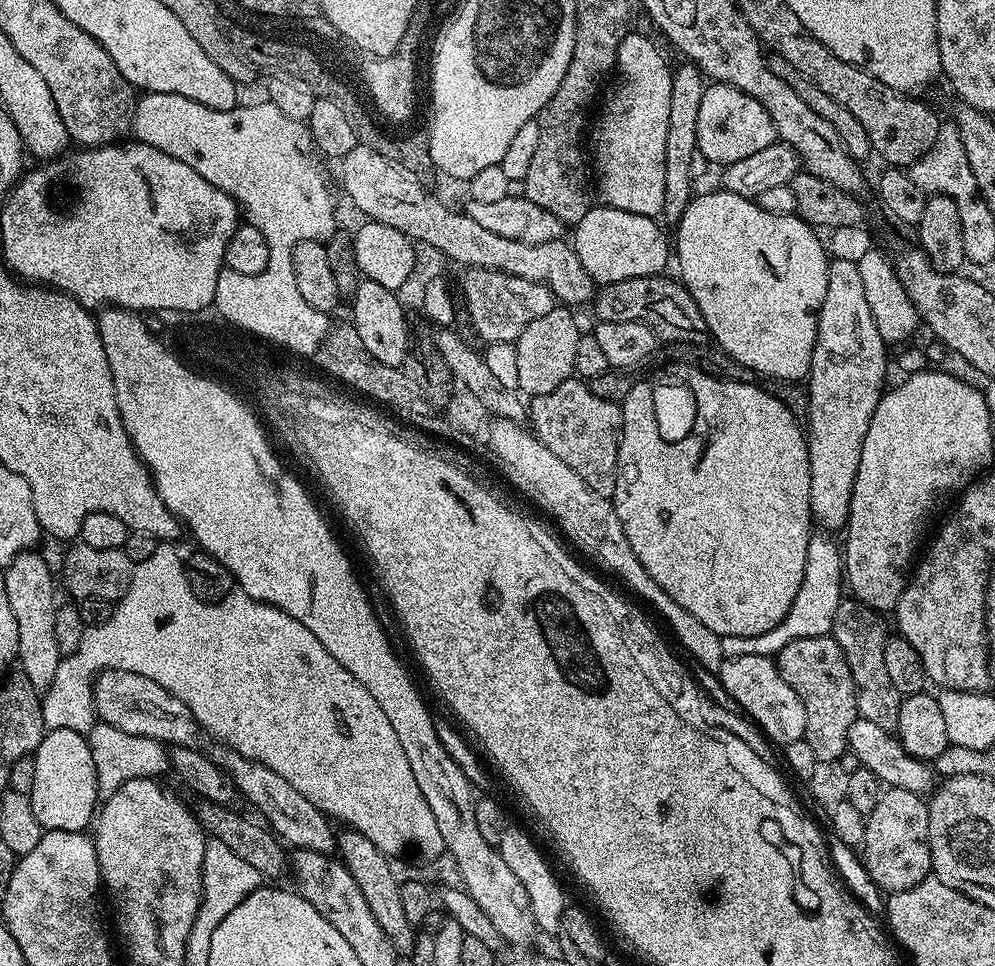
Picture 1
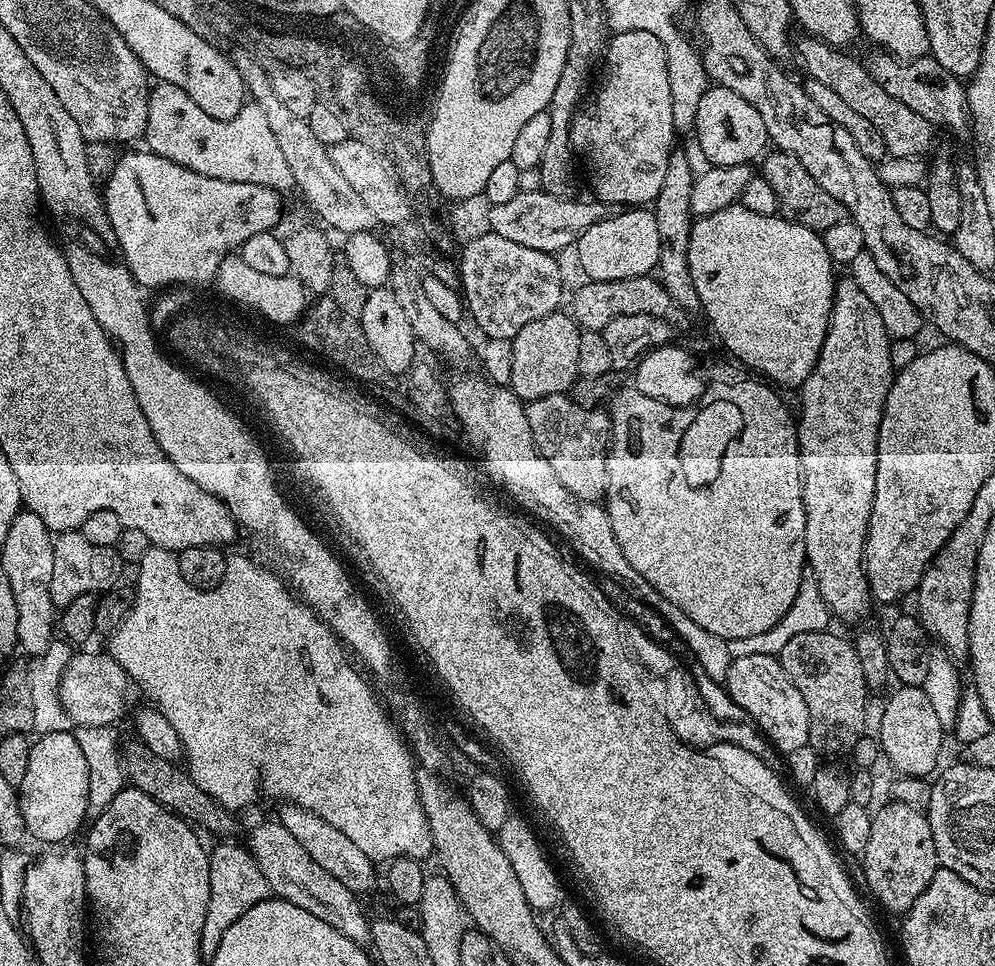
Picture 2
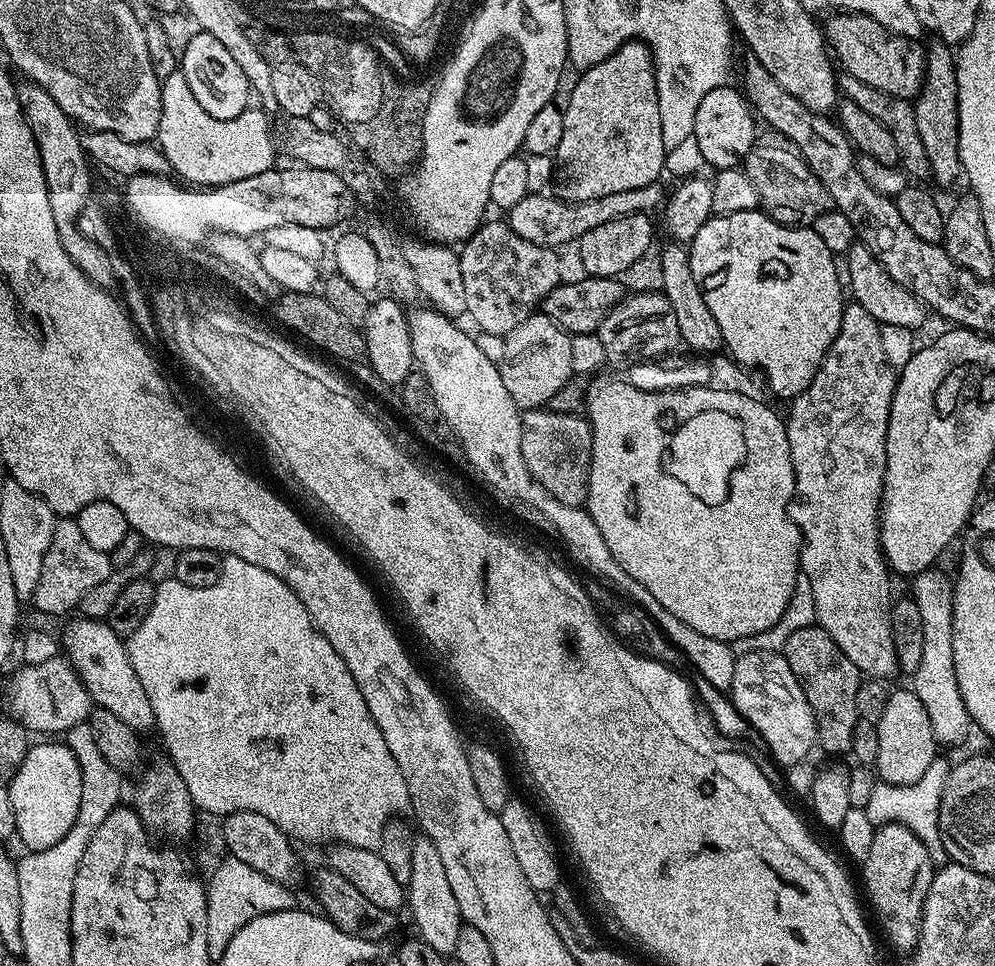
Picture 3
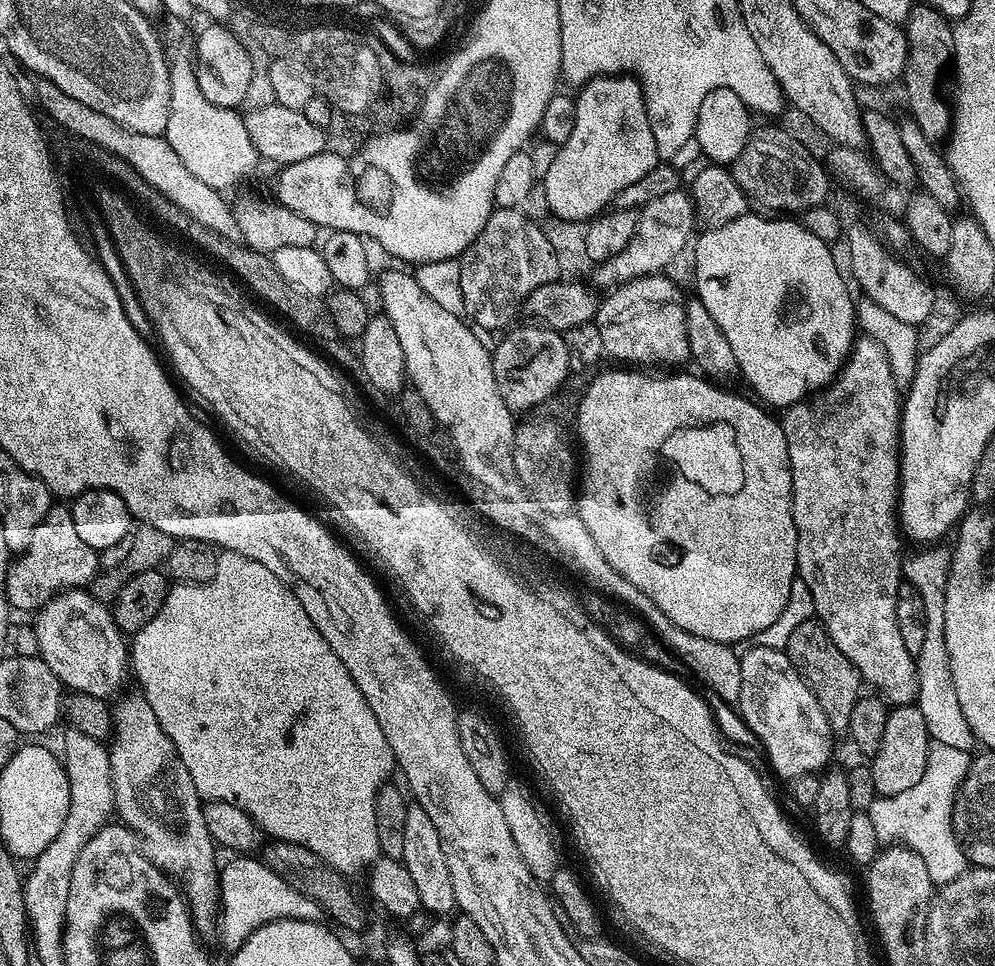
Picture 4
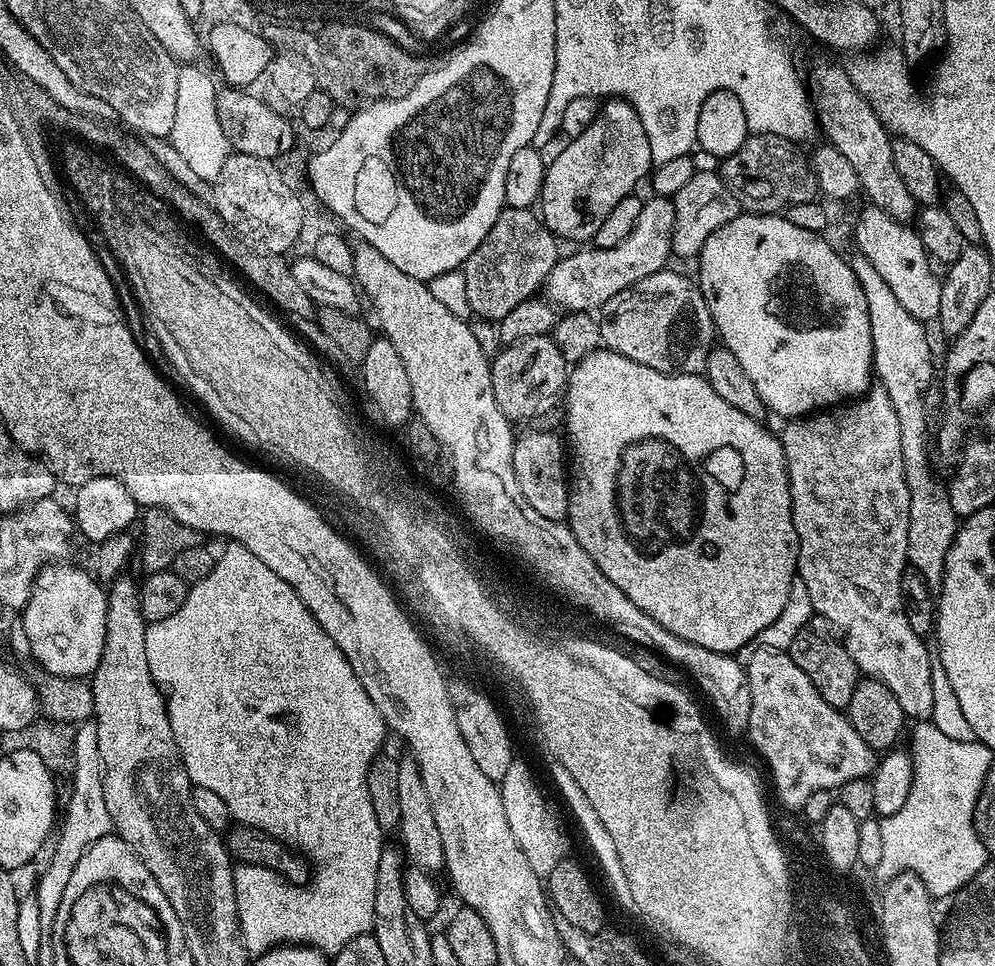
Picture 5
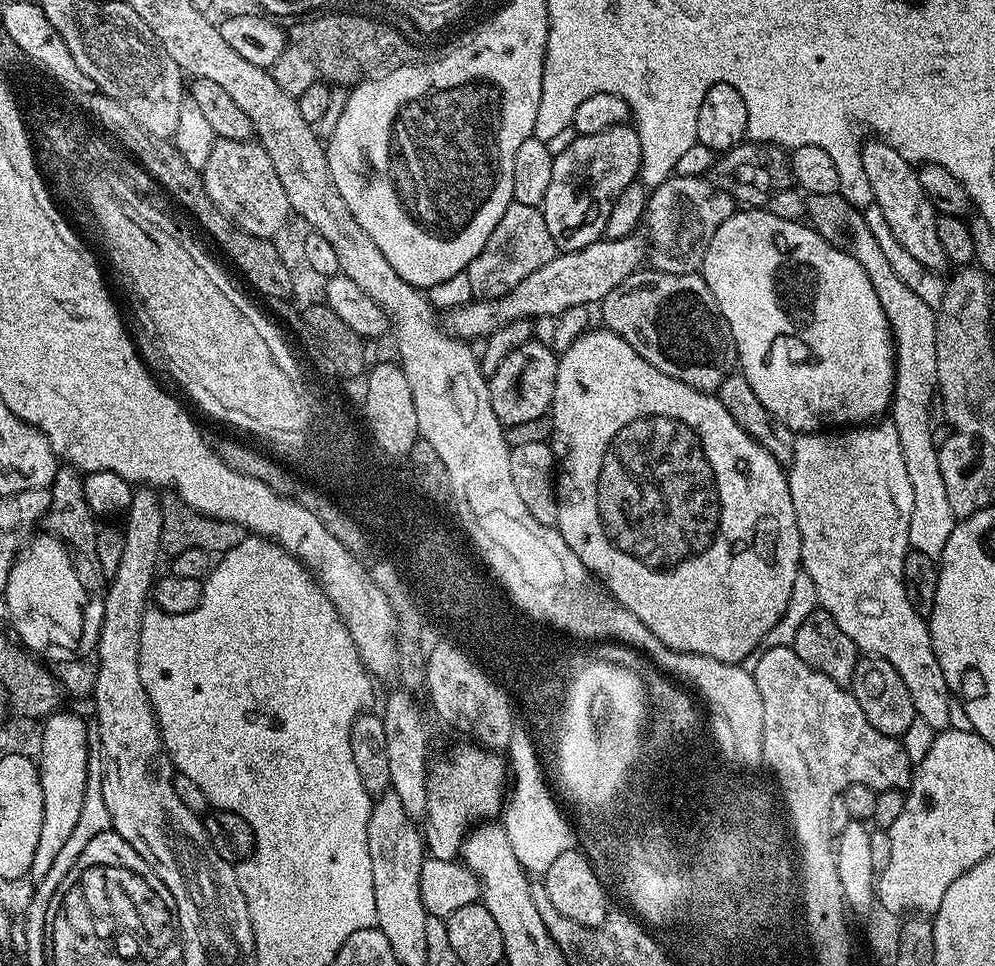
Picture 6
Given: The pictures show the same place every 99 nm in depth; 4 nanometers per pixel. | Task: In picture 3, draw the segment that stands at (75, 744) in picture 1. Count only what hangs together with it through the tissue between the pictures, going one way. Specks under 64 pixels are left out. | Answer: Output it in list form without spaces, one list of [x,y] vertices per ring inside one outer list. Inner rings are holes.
[[[33,743],[29,747],[25,760],[18,766],[17,772],[10,779],[7,790],[10,806],[14,810],[16,836],[25,844],[28,852],[37,852],[54,846],[54,842],[62,842],[62,838],[66,838],[66,830],[70,830],[70,826],[74,826],[74,818],[78,818],[78,802],[82,800],[82,774],[67,743]]]

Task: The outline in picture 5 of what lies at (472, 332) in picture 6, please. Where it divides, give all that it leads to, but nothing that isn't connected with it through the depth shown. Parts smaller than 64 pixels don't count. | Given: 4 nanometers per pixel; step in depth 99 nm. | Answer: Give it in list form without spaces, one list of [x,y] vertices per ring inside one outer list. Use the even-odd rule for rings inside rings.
[[[653,195],[644,200],[642,214],[634,222],[634,230],[618,246],[597,248],[584,246],[581,252],[561,255],[554,270],[544,279],[543,295],[557,309],[568,312],[592,312],[603,308],[614,294],[650,278],[650,274],[665,271],[668,256],[673,255],[672,235],[674,234],[674,206],[666,196]]]

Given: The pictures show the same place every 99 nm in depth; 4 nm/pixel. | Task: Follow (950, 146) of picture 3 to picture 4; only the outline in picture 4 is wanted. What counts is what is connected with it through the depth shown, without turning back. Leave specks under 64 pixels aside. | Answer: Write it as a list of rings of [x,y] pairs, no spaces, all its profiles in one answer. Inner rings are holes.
[[[920,2],[913,7],[908,19],[903,21],[902,27],[908,39],[908,64],[904,68],[902,85],[904,84],[904,96],[908,99],[910,118],[926,134],[926,138],[933,146],[947,141],[952,131],[954,108],[944,101],[940,93],[940,75],[944,67],[951,65],[954,60],[952,47],[953,25],[941,12],[929,8],[927,3]]]

